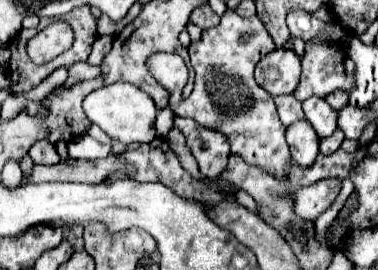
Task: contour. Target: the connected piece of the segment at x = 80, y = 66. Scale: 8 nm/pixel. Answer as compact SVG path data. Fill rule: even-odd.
M75 63L69 67L69 77L65 81L65 87L73 87L75 83L79 81L85 81L85 79L95 79L101 75L101 69L99 67L93 67L89 63Z

